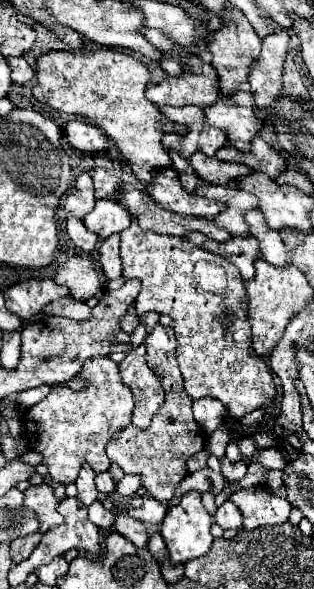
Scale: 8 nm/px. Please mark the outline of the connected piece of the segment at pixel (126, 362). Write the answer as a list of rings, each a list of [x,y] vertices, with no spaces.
[[[144,343],[132,351],[126,353],[126,357],[120,363],[120,373],[124,383],[132,389],[134,395],[134,413],[132,413],[132,425],[140,429],[148,429],[152,417],[164,403],[164,389],[160,379],[154,375],[154,371],[146,365],[146,349]]]

